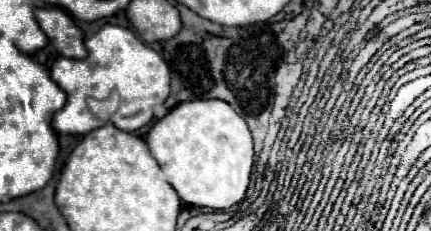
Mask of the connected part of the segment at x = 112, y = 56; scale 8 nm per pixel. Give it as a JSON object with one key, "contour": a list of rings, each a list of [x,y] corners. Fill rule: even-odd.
{"contour":[[[104,25],[98,33],[86,39],[86,49],[88,47],[90,53],[86,59],[58,57],[50,69],[52,81],[56,81],[68,95],[66,105],[52,117],[52,129],[64,135],[86,135],[92,129],[98,129],[107,121],[98,119],[90,111],[88,99],[108,99],[114,93],[120,103],[110,115],[110,123],[122,131],[136,131],[150,123],[152,109],[162,105],[170,95],[170,69],[166,61],[162,61],[162,55],[144,45],[130,29],[120,25]]]}

